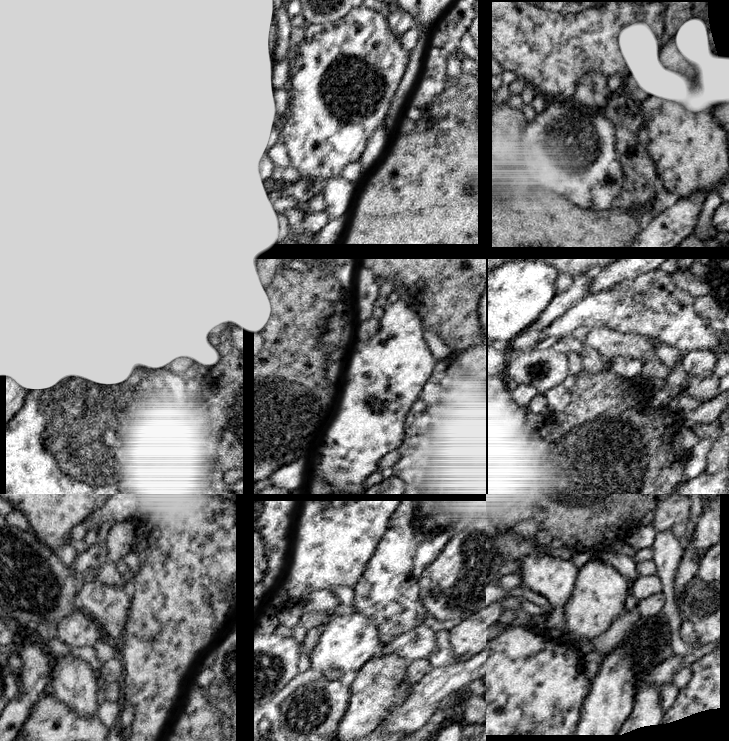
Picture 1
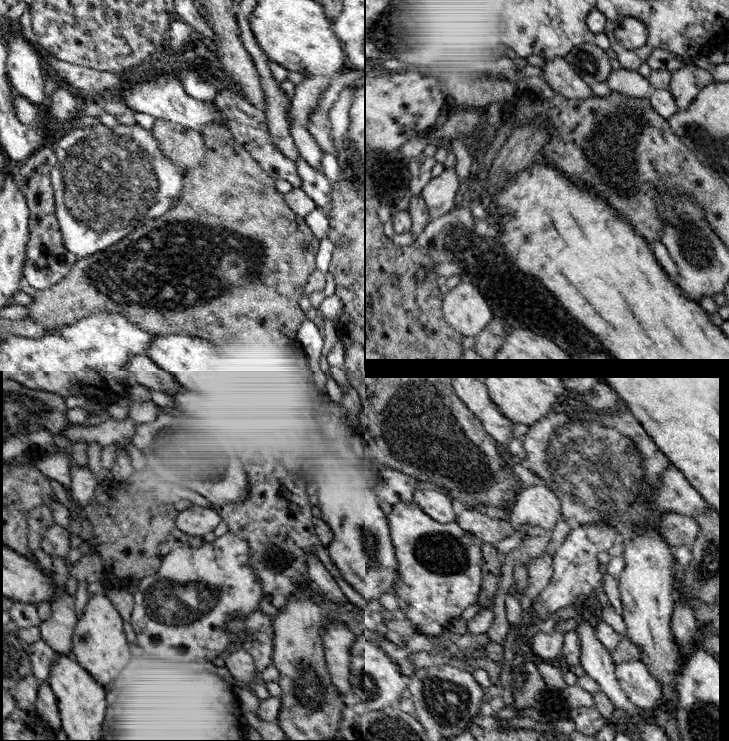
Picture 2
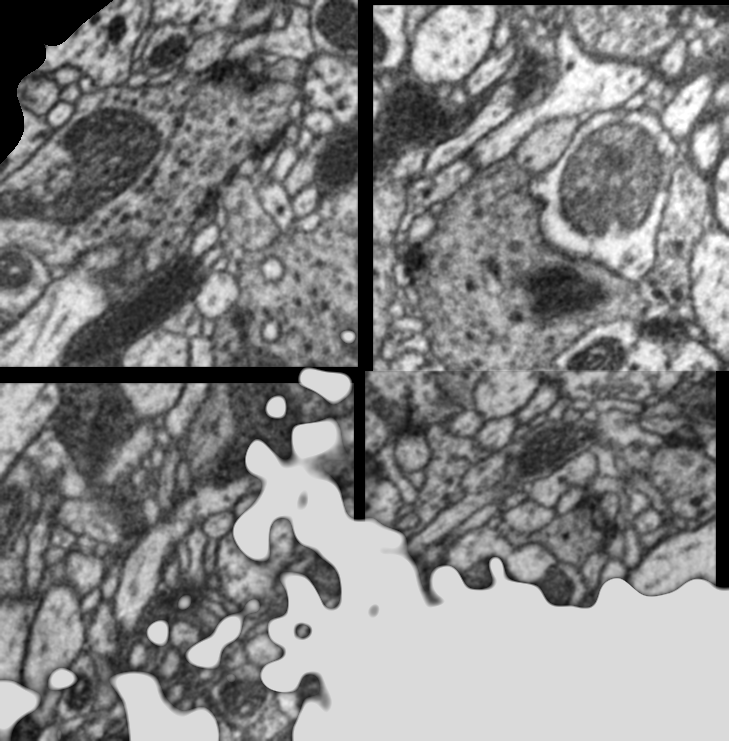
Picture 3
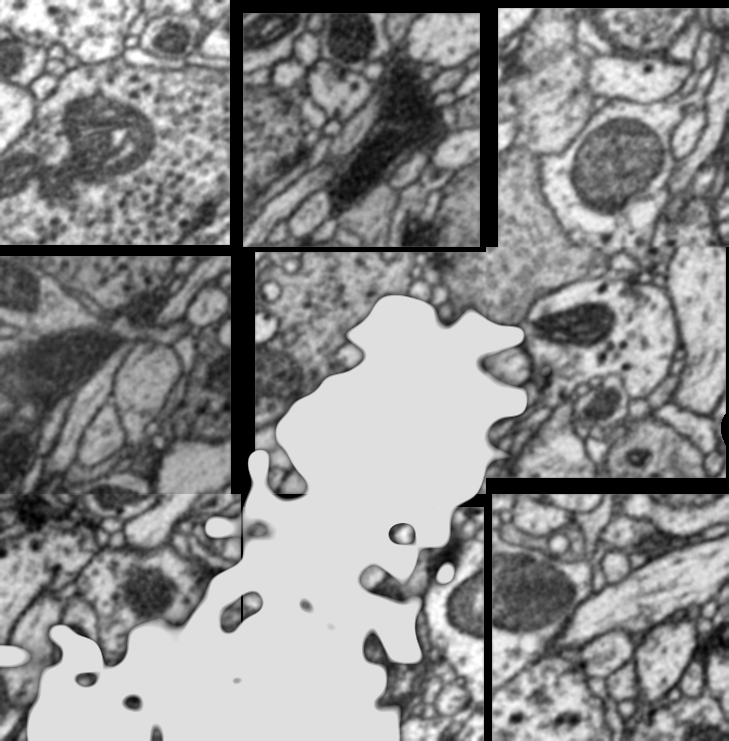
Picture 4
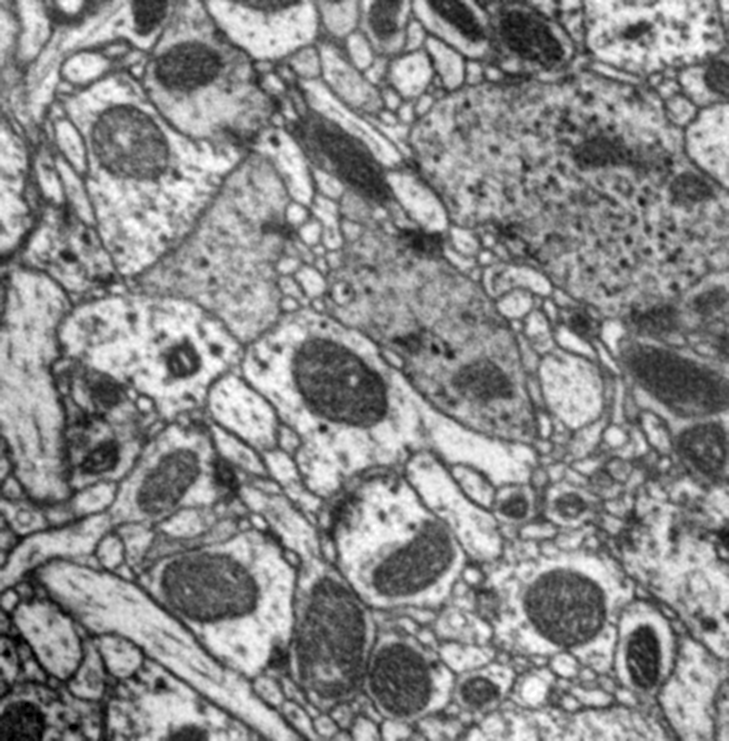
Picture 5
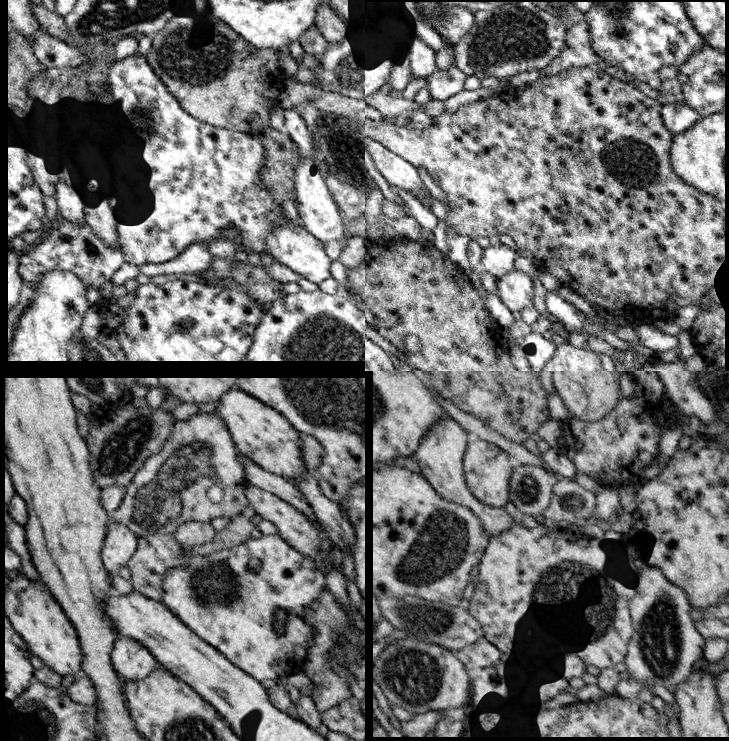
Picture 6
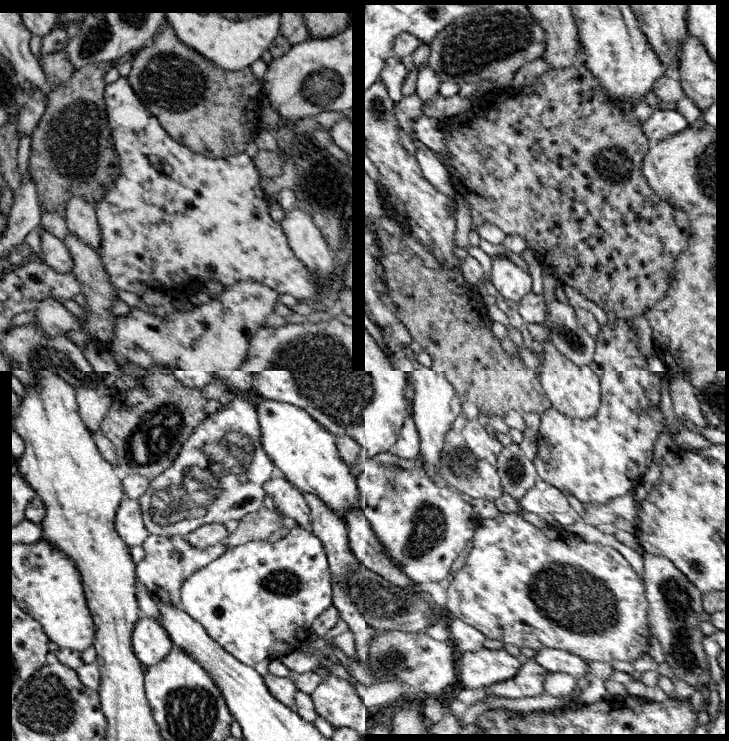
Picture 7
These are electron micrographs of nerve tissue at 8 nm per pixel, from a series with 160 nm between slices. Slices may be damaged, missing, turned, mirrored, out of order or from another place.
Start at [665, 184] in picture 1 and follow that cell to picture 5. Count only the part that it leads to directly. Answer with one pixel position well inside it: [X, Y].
[19, 392]

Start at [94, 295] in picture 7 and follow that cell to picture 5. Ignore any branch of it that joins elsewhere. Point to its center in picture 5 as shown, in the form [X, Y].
[75, 199]

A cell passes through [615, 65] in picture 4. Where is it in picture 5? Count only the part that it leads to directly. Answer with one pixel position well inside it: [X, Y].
[84, 68]

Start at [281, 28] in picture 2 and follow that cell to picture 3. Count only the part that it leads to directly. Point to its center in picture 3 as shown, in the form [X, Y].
[457, 40]

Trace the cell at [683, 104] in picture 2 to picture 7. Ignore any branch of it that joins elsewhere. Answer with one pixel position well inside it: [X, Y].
[703, 85]

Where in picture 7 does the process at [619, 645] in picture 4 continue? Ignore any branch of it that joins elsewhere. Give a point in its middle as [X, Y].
[150, 645]

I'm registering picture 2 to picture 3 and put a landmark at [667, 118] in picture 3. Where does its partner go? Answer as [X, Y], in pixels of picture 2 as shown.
[67, 119]

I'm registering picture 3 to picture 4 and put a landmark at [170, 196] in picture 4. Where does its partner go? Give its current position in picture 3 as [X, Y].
[175, 196]

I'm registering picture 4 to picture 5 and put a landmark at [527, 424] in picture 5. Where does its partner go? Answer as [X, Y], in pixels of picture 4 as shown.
[183, 419]

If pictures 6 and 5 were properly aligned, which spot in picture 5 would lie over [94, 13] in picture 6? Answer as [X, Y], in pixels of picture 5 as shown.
[87, 23]

